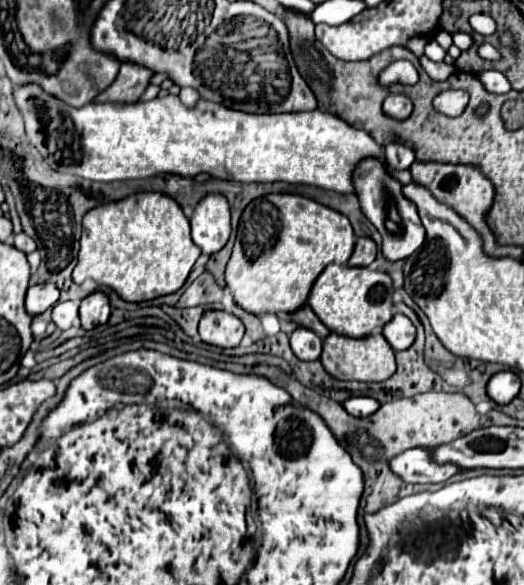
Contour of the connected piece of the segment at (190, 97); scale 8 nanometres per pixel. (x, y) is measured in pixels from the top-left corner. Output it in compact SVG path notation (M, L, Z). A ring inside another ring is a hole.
M182 88L182 90L180 90L180 100L182 100L184 106L192 108L192 106L200 100L200 94L198 94L198 90L194 90L194 88Z

